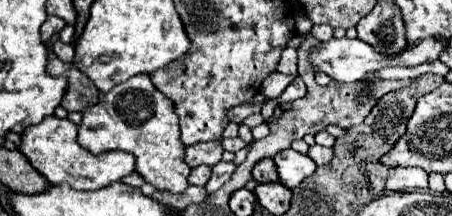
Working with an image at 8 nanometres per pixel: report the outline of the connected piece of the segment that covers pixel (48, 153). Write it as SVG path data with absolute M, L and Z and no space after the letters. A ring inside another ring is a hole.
M48 116L40 124L26 126L22 130L20 138L22 140L18 144L18 150L28 158L28 162L34 166L34 170L40 172L52 184L70 184L76 190L98 190L98 188L104 188L104 186L108 186L112 182L118 182L120 178L124 178L124 176L134 172L134 156L132 154L126 154L126 152L104 152L100 156L94 156L92 152L88 152L82 146L78 146L78 142L76 142L76 124L72 124L68 118L60 120L56 116Z

